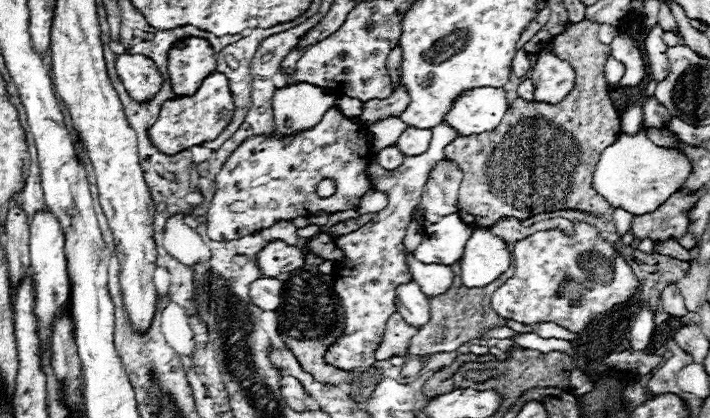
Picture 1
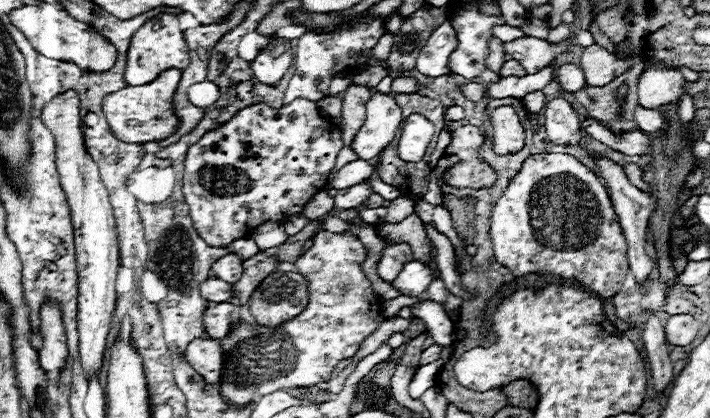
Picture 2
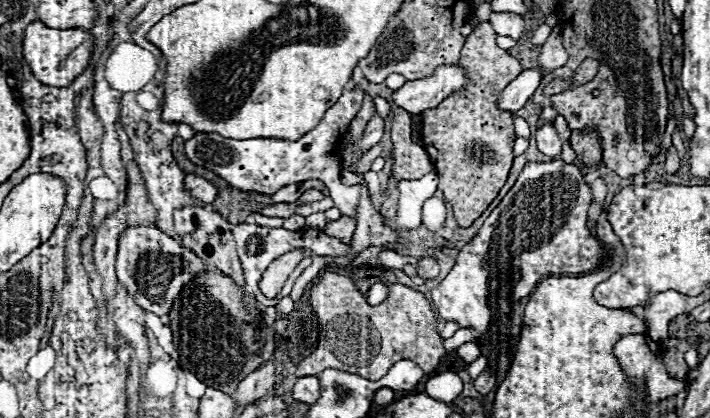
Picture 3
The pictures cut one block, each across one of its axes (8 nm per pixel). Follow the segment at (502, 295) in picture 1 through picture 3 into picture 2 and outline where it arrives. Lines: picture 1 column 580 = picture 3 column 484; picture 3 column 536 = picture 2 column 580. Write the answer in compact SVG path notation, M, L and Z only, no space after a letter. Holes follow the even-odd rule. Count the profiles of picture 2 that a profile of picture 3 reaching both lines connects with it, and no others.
M534 154L530 156L518 174L510 180L510 186L496 202L496 262L510 268L514 276L524 274L552 274L564 282L578 282L600 298L610 298L620 292L628 274L626 240L622 226L618 224L610 196L598 176L570 154Z

